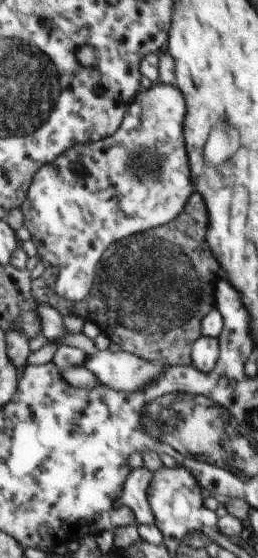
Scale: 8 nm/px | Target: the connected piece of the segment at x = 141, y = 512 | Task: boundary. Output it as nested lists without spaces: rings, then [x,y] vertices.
[[[145,466],[133,468],[124,483],[121,503],[129,506],[133,510],[137,525],[154,524],[154,515],[147,499],[147,488],[152,477],[153,472]]]

